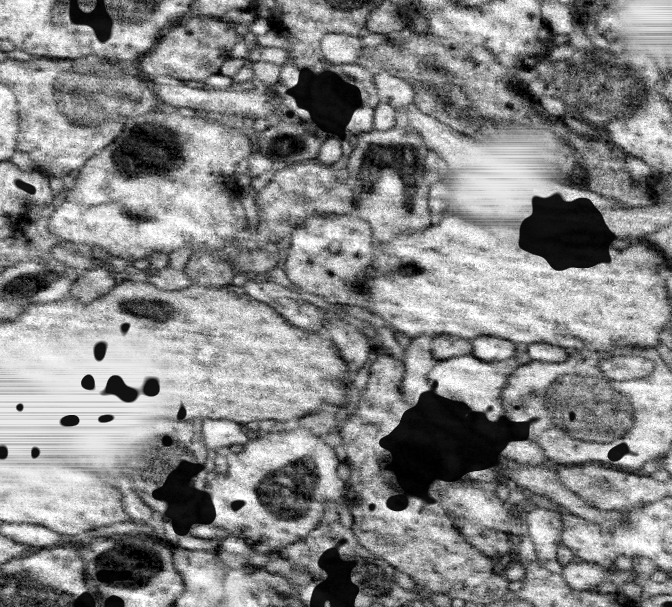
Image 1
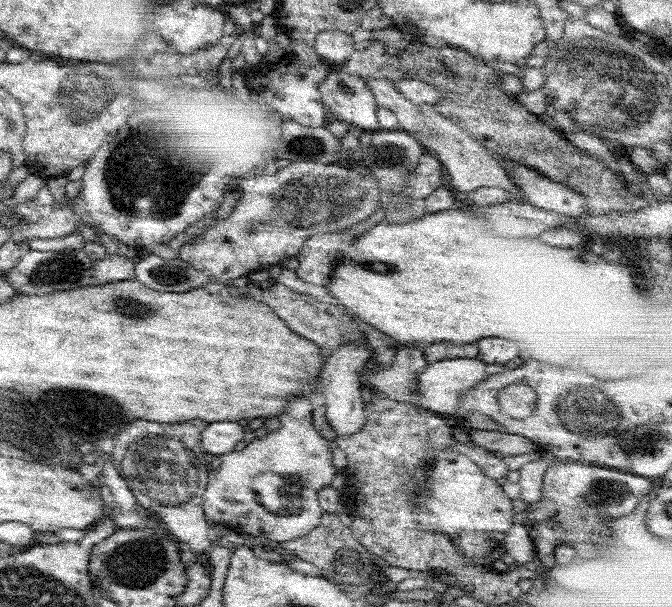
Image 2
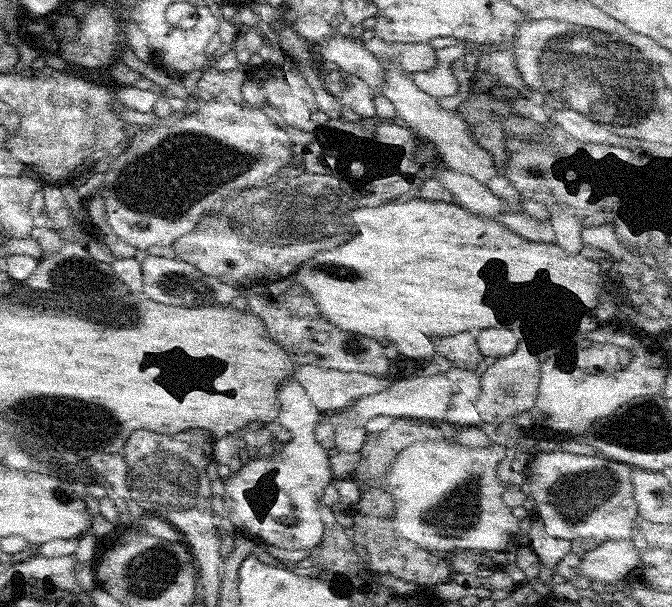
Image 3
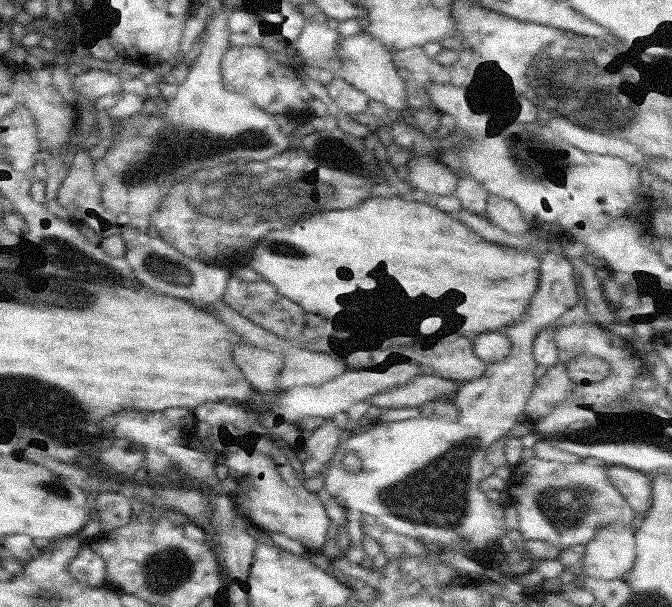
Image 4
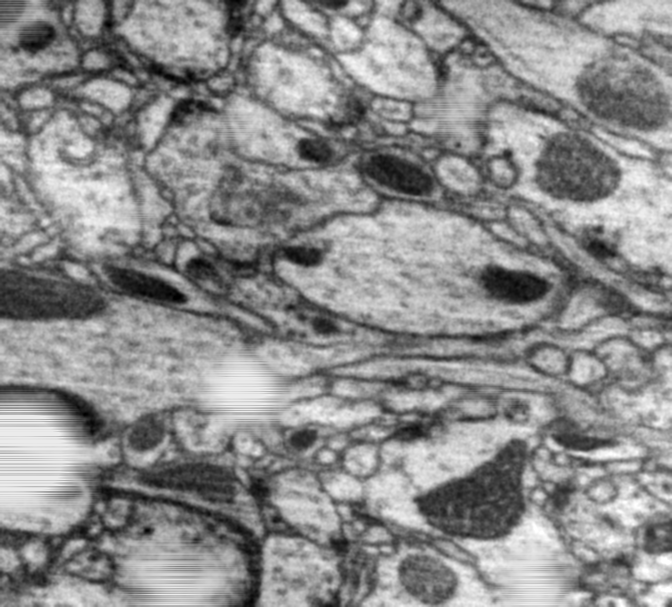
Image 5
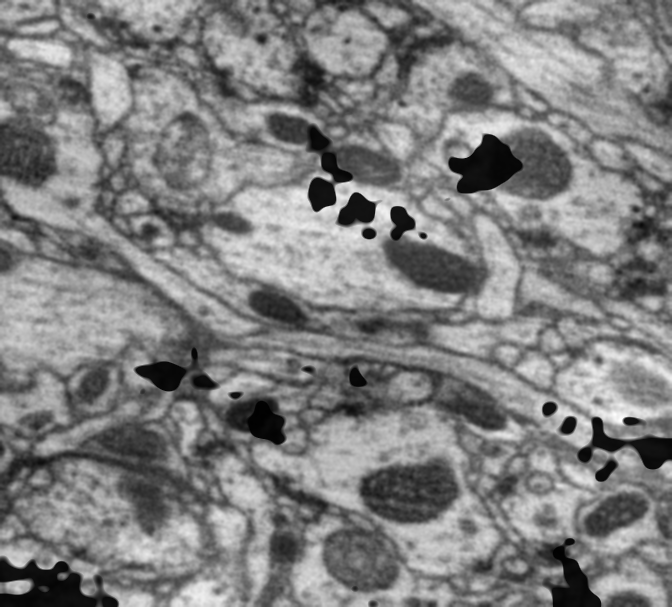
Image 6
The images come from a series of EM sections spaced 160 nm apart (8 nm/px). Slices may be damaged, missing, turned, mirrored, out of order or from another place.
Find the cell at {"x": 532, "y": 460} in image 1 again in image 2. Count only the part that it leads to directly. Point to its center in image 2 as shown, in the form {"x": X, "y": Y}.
{"x": 505, "y": 444}

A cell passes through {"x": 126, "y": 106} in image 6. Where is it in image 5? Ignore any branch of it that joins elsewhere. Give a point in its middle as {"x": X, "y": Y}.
{"x": 151, "y": 120}

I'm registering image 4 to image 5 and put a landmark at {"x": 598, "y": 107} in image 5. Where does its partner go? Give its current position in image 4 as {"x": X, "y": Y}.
{"x": 558, "y": 100}

